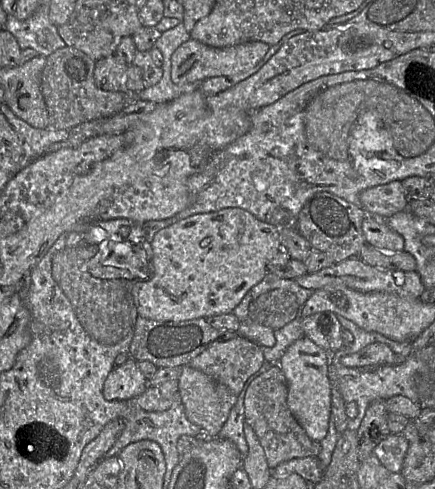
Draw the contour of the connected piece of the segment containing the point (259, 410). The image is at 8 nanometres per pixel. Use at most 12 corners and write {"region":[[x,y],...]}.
{"region":[[278,364],[245,394],[245,422],[270,469],[293,458],[317,457],[290,412]]}

